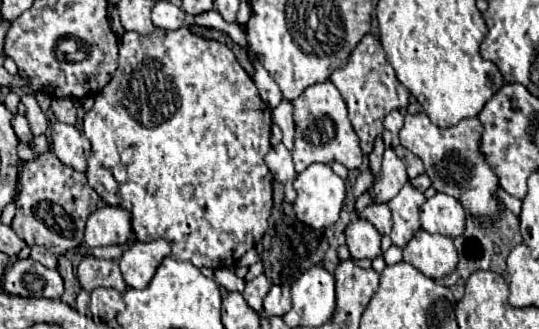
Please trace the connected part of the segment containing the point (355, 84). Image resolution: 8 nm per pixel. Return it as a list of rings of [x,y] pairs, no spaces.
[[[371,34],[363,36],[359,46],[351,52],[347,66],[341,70],[335,70],[331,74],[331,82],[337,86],[343,100],[347,102],[349,120],[351,120],[353,130],[357,132],[357,136],[361,140],[363,154],[369,154],[373,150],[373,142],[375,142],[377,134],[383,132],[385,114],[391,110],[397,110],[397,108],[407,108],[405,92],[409,98],[409,90],[397,80],[395,70],[391,68],[391,64],[385,58],[381,42]]]

